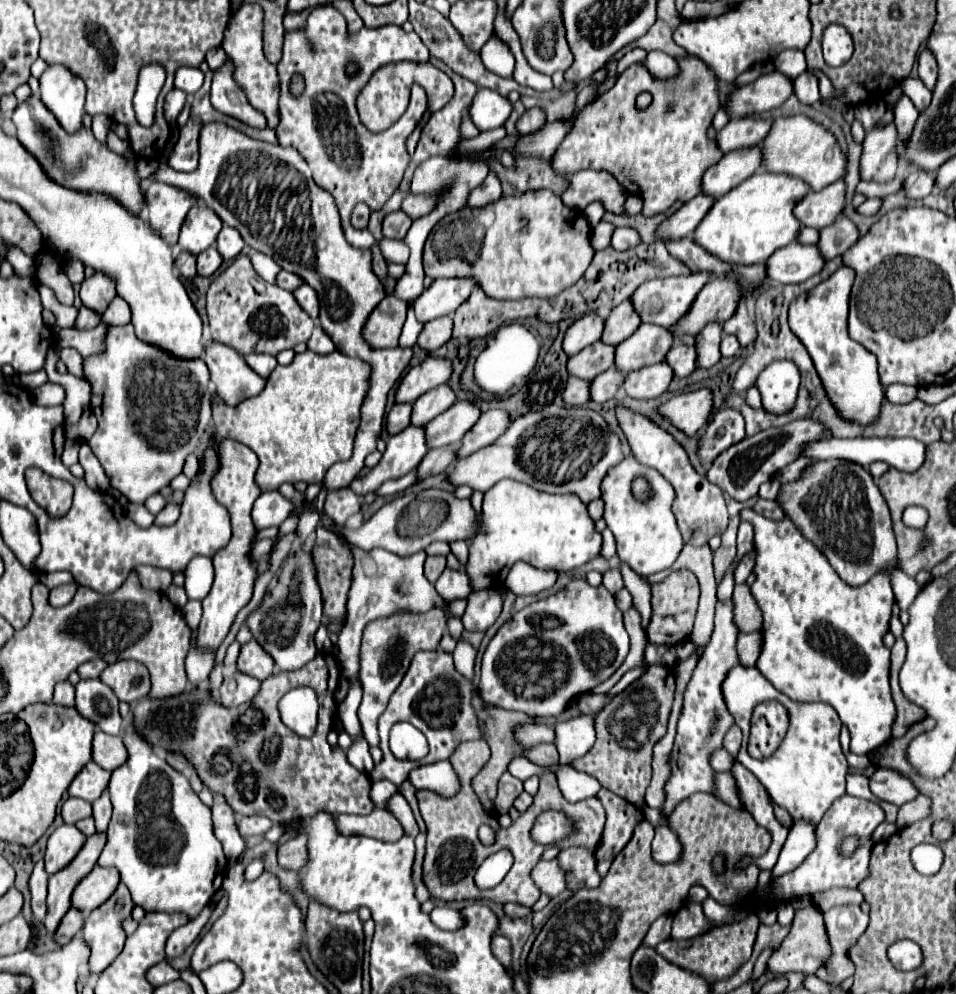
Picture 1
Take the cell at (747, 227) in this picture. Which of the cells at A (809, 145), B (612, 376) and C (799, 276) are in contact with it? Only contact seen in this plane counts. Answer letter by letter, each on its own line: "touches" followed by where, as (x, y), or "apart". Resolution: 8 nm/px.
A: touches (791, 175)
B: apart
C: touches (778, 249)

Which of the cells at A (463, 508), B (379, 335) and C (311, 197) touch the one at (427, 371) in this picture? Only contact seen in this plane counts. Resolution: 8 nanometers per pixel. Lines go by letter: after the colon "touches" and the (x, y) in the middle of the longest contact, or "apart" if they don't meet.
A: apart
B: apart
C: touches (400, 379)

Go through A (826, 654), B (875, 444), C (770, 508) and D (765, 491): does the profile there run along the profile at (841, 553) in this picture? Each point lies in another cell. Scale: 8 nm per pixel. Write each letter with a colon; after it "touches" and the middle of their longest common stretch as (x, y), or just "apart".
A: touches (827, 557)
B: touches (846, 460)
C: touches (781, 506)
D: touches (778, 491)

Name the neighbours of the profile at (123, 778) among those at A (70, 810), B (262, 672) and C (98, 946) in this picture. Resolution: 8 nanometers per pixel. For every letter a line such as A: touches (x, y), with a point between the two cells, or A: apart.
A: apart
B: apart
C: touches (129, 892)

